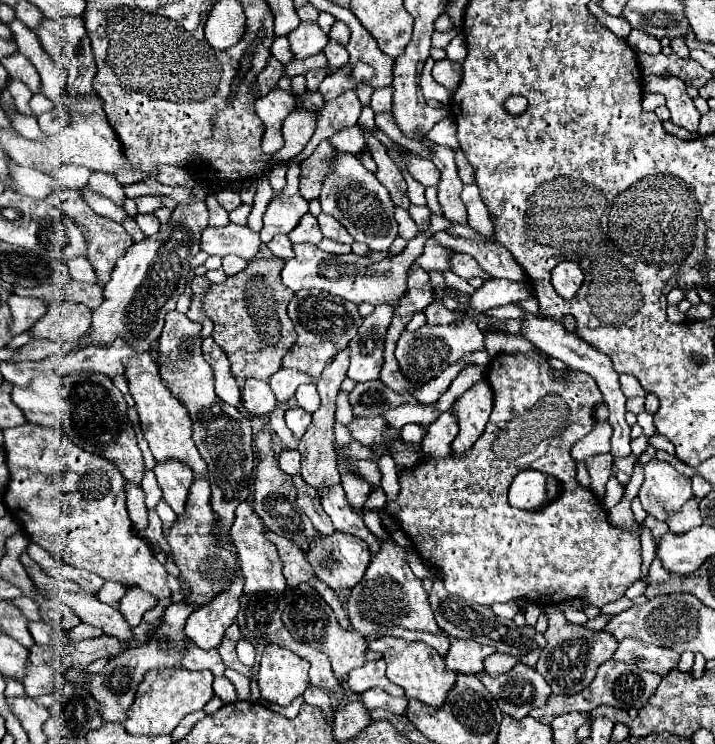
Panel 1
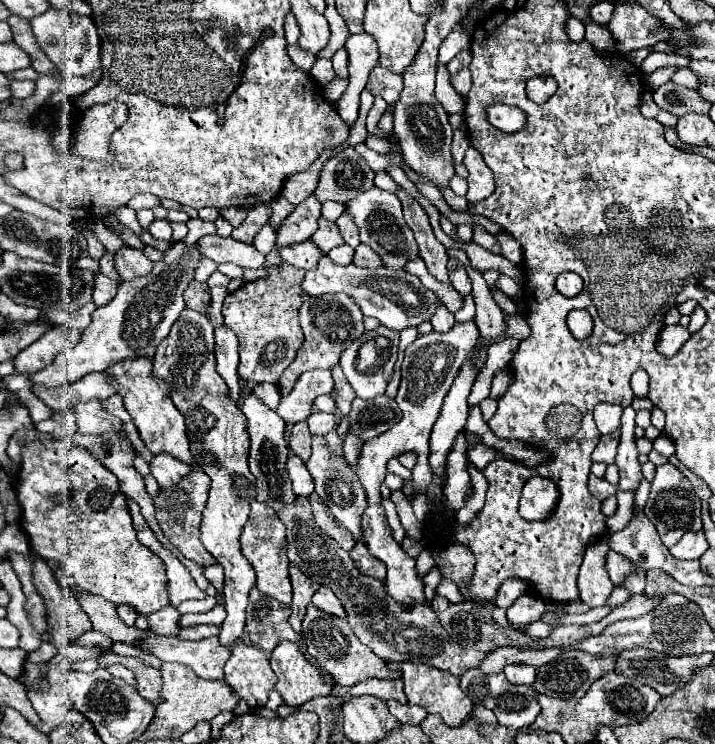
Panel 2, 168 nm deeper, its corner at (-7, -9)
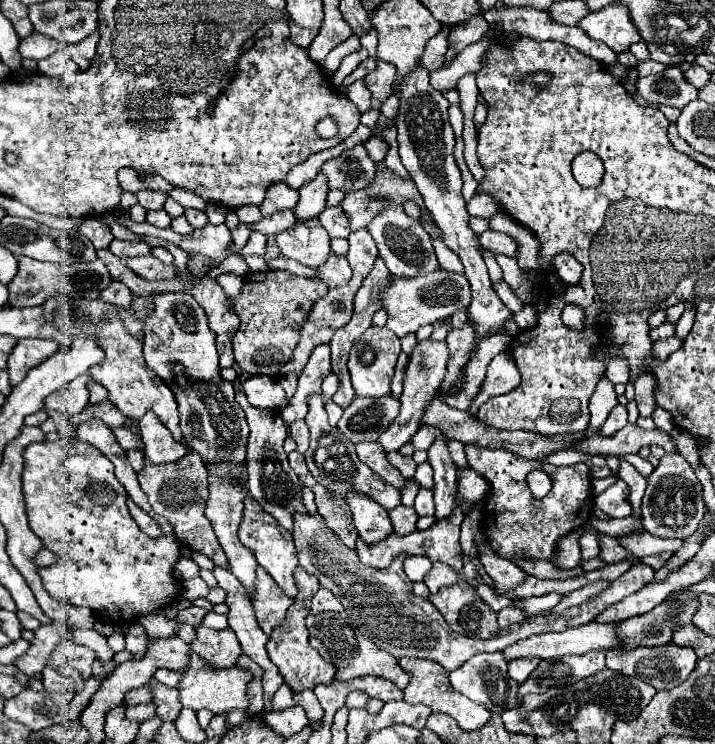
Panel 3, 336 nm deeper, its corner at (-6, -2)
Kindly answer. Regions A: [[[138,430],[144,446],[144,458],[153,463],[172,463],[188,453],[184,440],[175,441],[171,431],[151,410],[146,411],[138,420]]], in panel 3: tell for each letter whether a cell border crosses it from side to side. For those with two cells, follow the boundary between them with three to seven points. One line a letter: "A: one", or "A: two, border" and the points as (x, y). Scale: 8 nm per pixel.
A: one

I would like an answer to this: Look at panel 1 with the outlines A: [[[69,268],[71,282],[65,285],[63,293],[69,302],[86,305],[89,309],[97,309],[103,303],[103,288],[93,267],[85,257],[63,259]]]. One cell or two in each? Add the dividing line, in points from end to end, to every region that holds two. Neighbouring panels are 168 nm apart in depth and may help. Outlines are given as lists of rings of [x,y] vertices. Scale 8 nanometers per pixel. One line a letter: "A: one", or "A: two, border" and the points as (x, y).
A: two, border (72, 280), (86, 282), (99, 282)

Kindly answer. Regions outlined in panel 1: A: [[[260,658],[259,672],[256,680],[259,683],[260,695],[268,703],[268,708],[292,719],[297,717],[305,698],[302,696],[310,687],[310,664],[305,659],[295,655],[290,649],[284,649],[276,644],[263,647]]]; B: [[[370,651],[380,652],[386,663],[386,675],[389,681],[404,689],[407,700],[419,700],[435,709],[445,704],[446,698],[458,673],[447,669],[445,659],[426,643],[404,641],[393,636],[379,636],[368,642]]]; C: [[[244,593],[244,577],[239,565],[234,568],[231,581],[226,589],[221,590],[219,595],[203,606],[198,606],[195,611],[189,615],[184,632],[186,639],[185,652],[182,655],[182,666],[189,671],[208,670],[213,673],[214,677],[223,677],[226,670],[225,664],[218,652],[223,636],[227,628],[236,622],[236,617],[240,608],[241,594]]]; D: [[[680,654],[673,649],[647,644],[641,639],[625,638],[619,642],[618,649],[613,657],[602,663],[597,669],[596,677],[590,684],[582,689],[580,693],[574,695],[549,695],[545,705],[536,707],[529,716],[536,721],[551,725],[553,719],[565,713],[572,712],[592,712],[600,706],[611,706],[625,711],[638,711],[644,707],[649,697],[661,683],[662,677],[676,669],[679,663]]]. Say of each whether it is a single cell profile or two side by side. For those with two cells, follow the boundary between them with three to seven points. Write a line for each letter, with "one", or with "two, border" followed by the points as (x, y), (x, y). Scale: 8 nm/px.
A: two, border (301, 695), (296, 696), (287, 705), (280, 705), (276, 702), (268, 704)
B: one
C: two, border (188, 638), (201, 648), (217, 648)
D: two, border (611, 658), (629, 663), (638, 662), (646, 670), (654, 672), (661, 677)

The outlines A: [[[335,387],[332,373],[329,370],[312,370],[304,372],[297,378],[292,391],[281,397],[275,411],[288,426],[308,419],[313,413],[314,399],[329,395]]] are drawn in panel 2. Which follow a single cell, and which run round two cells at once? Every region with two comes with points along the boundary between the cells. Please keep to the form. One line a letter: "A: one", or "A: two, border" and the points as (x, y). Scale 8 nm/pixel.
A: one

